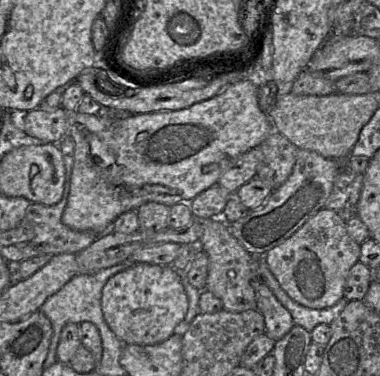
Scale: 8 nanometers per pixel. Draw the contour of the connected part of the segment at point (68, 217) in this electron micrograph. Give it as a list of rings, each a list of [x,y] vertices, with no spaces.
[[[242,80],[229,85],[220,94],[175,111],[159,111],[130,114],[125,116],[106,116],[104,113],[84,114],[76,110],[68,112],[68,135],[74,141],[74,164],[70,180],[68,202],[62,214],[62,223],[77,231],[93,231],[103,234],[111,229],[114,220],[124,212],[136,210],[147,202],[157,202],[171,207],[179,202],[191,202],[197,195],[218,184],[222,174],[232,166],[232,160],[241,154],[260,146],[274,131],[272,121],[263,112],[258,103],[257,87],[249,80]]]

